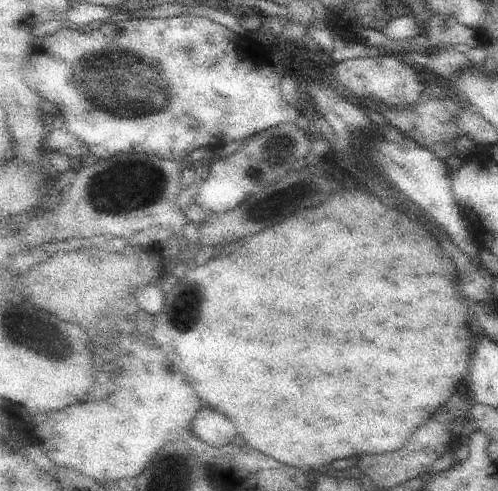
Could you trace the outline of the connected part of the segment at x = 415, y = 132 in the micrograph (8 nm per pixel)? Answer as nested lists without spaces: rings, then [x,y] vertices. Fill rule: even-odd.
[[[438,98],[424,100],[413,106],[389,107],[389,110],[384,110],[382,115],[386,122],[401,130],[418,144],[432,149],[443,161],[454,156],[454,142],[456,142],[456,137],[462,134],[462,130],[457,125],[456,119],[448,109],[444,108],[444,104]]]

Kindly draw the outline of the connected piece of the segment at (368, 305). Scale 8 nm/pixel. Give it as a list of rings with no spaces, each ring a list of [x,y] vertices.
[[[340,188],[340,190],[329,195],[322,204],[297,210],[292,216],[288,216],[286,220],[278,222],[276,226],[270,226],[270,228],[266,228],[266,230],[261,230],[252,236],[244,237],[235,243],[228,243],[222,246],[222,248],[224,248],[224,250],[222,250],[216,258],[208,260],[206,264],[195,265],[193,267],[189,266],[186,271],[186,276],[184,276],[182,280],[177,280],[173,288],[165,293],[166,304],[164,304],[164,308],[162,308],[158,314],[152,314],[152,316],[150,316],[150,318],[152,318],[151,323],[153,324],[151,337],[154,344],[156,344],[164,354],[168,354],[168,358],[170,358],[172,362],[176,362],[174,366],[176,366],[176,368],[184,374],[186,380],[192,384],[192,388],[196,390],[196,394],[198,394],[202,400],[206,400],[214,410],[220,410],[224,416],[228,416],[228,418],[236,424],[238,432],[240,432],[242,436],[246,436],[246,442],[248,442],[252,448],[264,452],[265,455],[270,454],[270,456],[277,461],[299,468],[304,472],[311,472],[311,470],[323,472],[329,470],[331,462],[340,460],[340,458],[350,458],[350,456],[362,456],[362,454],[370,453],[380,453],[381,455],[393,453],[394,451],[400,450],[400,448],[412,438],[416,430],[422,425],[425,425],[426,421],[439,408],[442,408],[442,406],[446,404],[446,401],[457,392],[457,383],[470,374],[471,358],[473,357],[477,337],[472,329],[470,329],[471,314],[469,304],[465,299],[465,292],[460,286],[458,278],[456,278],[457,266],[453,258],[447,252],[444,252],[443,248],[440,248],[438,240],[428,232],[428,228],[424,228],[424,224],[422,224],[420,219],[416,220],[416,218],[412,218],[412,216],[408,214],[408,211],[402,212],[398,207],[390,208],[385,200],[382,202],[376,194],[372,194],[372,192],[364,190],[364,188]]]

